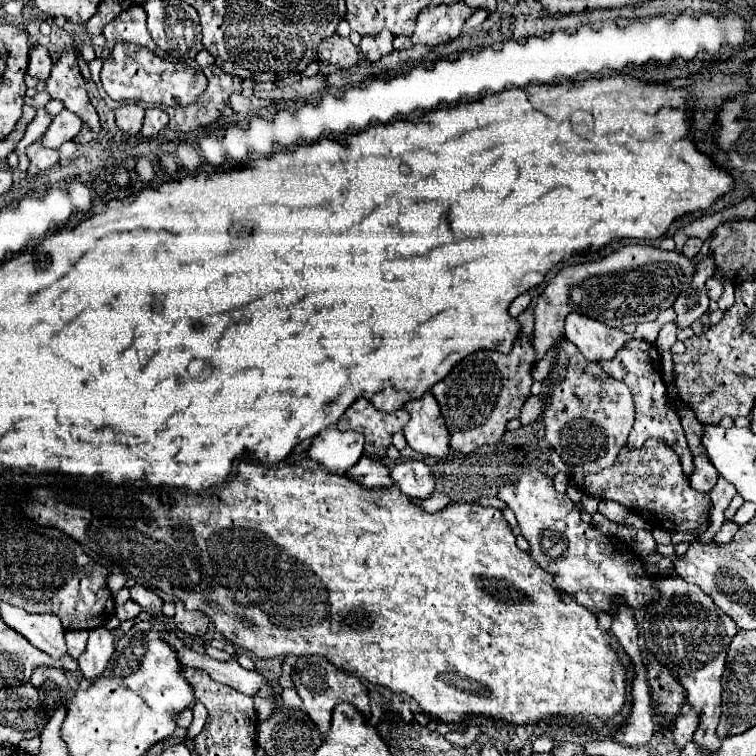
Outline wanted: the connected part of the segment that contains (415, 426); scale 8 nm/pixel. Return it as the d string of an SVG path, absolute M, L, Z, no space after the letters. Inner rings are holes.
M427 392L425 396L407 402L403 408L411 416L409 424L403 428L407 444L423 456L447 456L449 436L437 400Z

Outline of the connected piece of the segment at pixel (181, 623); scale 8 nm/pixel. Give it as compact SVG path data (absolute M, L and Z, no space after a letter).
M175 600L175 606L177 606L177 612L175 612L173 620L175 620L177 630L191 634L191 636L203 636L207 632L209 618L203 612L187 610L181 600Z

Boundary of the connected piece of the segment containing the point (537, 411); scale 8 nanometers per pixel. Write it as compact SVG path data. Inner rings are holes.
M529 396L527 402L525 402L523 408L521 408L519 420L521 420L521 424L531 424L531 422L535 422L541 414L543 414L543 402L541 402L541 398L539 398L539 396Z

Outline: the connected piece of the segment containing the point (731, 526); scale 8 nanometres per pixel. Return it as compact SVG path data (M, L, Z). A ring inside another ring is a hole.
M725 520L721 530L715 536L715 542L729 542L737 530L739 530L739 524L735 524L733 520Z

